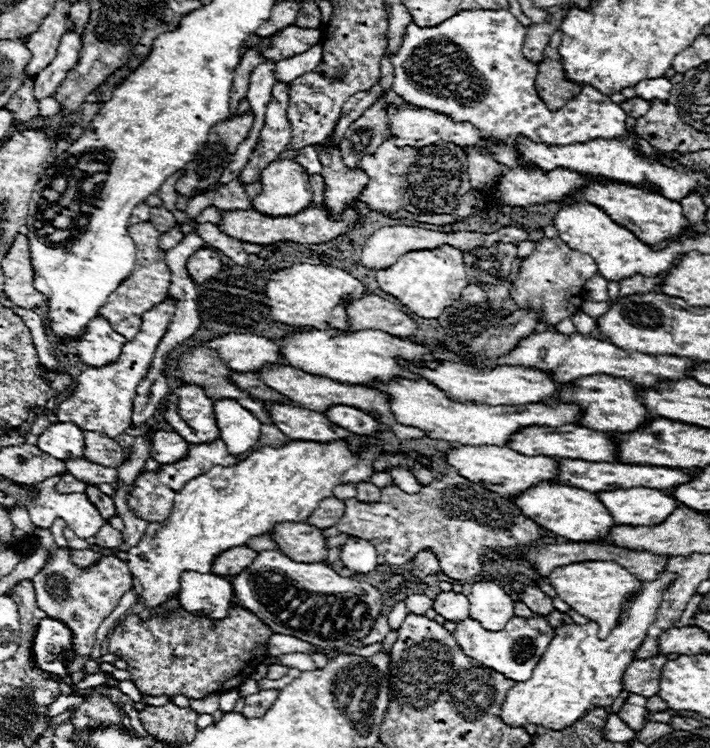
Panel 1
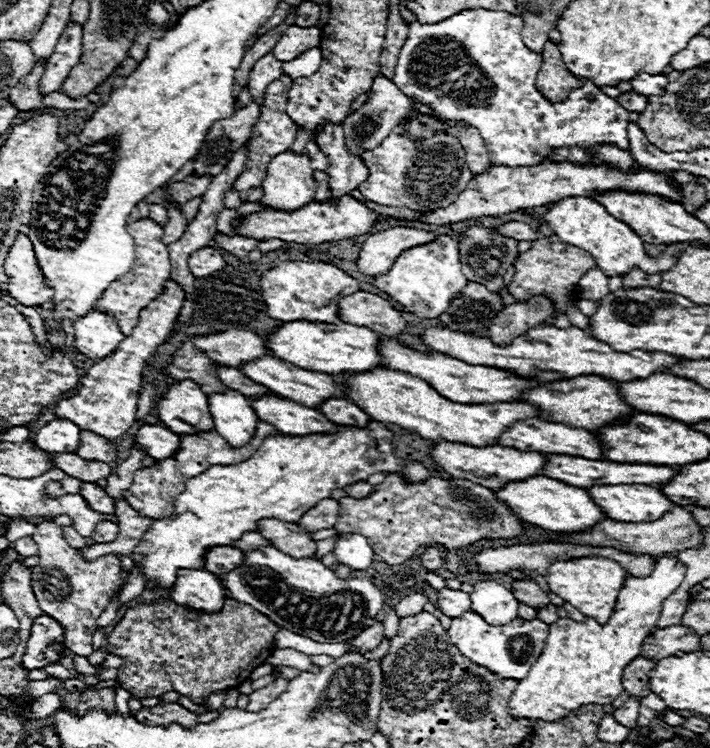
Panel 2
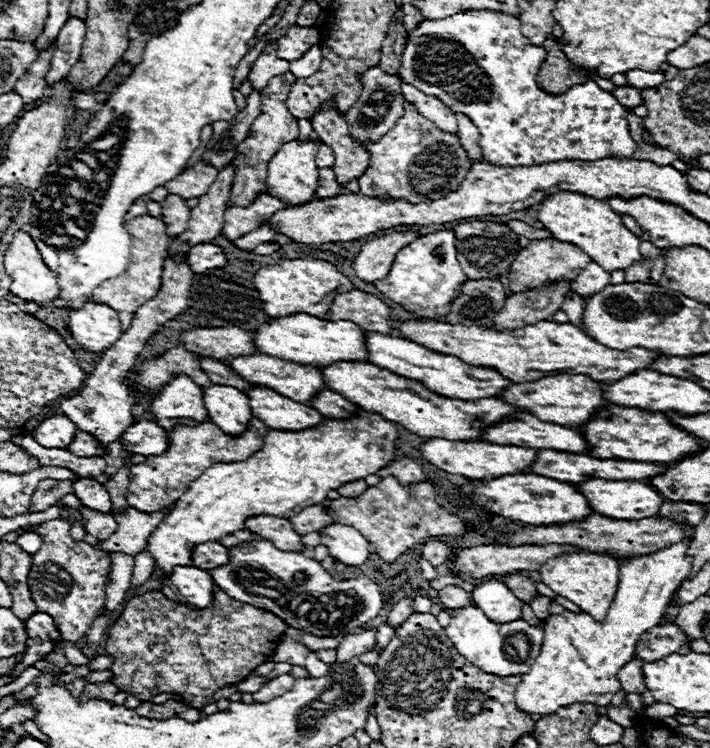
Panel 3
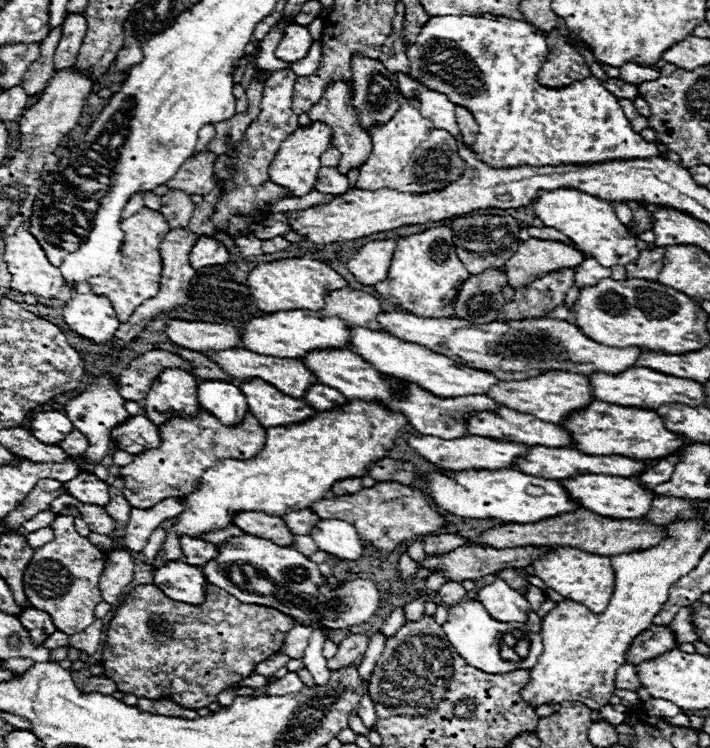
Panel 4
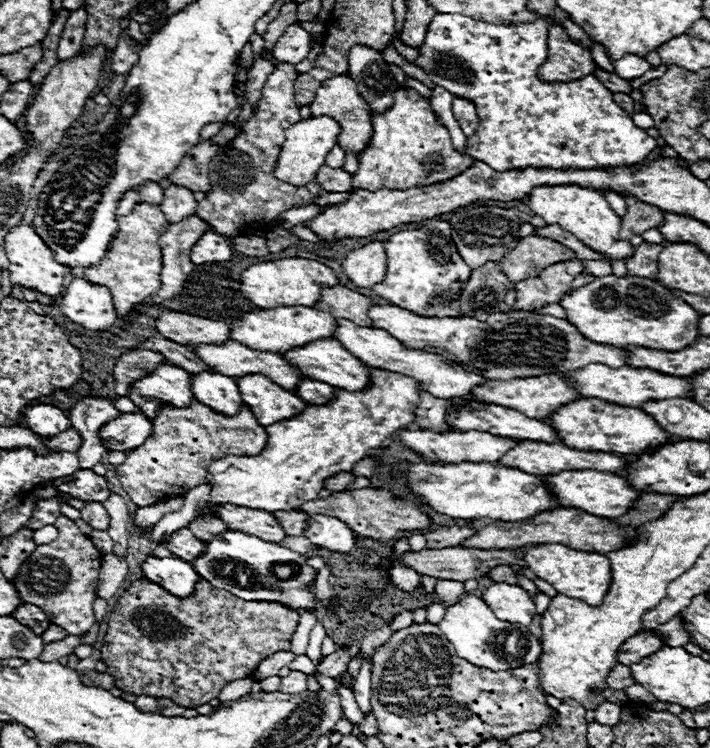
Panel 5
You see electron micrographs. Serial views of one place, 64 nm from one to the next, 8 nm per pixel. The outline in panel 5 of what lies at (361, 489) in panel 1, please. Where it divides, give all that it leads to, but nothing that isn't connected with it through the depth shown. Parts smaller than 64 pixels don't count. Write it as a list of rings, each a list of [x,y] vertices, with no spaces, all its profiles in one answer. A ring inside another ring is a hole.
[[[344,472],[344,474],[334,474],[334,476],[330,476],[330,478],[324,480],[324,488],[330,490],[330,492],[342,492],[352,480],[354,480],[354,476],[348,474],[348,472]]]

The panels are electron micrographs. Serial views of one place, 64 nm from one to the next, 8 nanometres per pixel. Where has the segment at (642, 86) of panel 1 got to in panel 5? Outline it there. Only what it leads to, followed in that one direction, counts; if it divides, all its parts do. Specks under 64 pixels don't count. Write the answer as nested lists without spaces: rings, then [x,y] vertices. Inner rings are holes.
[[[626,54],[624,58],[620,60],[612,60],[614,64],[614,72],[624,78],[624,80],[632,80],[632,78],[638,78],[640,74],[644,74],[646,70],[652,68],[652,64],[646,60],[646,58],[640,58],[636,54]]]

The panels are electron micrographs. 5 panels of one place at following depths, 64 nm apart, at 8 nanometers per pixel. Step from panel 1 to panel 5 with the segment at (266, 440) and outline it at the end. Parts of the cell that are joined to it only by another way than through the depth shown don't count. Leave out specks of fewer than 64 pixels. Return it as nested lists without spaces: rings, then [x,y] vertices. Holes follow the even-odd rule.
[[[192,398],[188,408],[164,404],[152,422],[152,436],[138,448],[126,452],[126,460],[116,466],[116,476],[130,500],[138,506],[152,506],[166,496],[184,496],[190,488],[204,484],[208,466],[228,454],[260,454],[268,442],[268,432],[260,426],[244,404],[236,416],[226,416]]]

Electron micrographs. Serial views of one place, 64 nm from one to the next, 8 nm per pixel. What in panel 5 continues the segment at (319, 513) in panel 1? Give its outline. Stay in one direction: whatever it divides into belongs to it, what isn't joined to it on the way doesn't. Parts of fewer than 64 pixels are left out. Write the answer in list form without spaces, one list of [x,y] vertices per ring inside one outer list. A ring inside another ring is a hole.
[[[278,510],[278,512],[274,514],[274,518],[280,522],[280,526],[284,528],[284,532],[286,532],[288,536],[302,536],[304,526],[306,526],[306,520],[308,520],[306,514],[284,512],[284,510]]]

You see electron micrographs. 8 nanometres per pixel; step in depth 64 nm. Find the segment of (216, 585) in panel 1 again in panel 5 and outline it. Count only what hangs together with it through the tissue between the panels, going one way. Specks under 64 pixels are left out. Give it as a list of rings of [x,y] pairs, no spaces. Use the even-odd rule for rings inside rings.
[[[146,556],[146,560],[142,562],[142,574],[144,578],[164,586],[168,592],[180,598],[192,594],[192,586],[196,584],[196,578],[200,578],[188,562],[176,556],[170,558]]]

